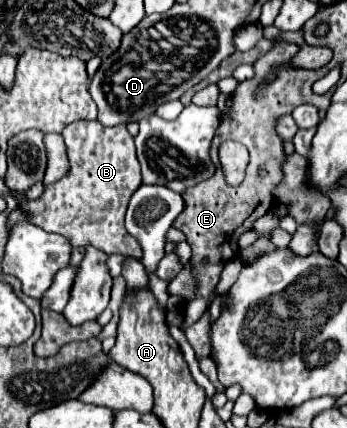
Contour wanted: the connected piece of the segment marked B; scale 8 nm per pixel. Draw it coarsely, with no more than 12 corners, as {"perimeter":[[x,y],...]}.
{"perimeter":[[65,127],[71,171],[21,203],[73,247],[141,259],[123,219],[141,185],[133,137]]}

